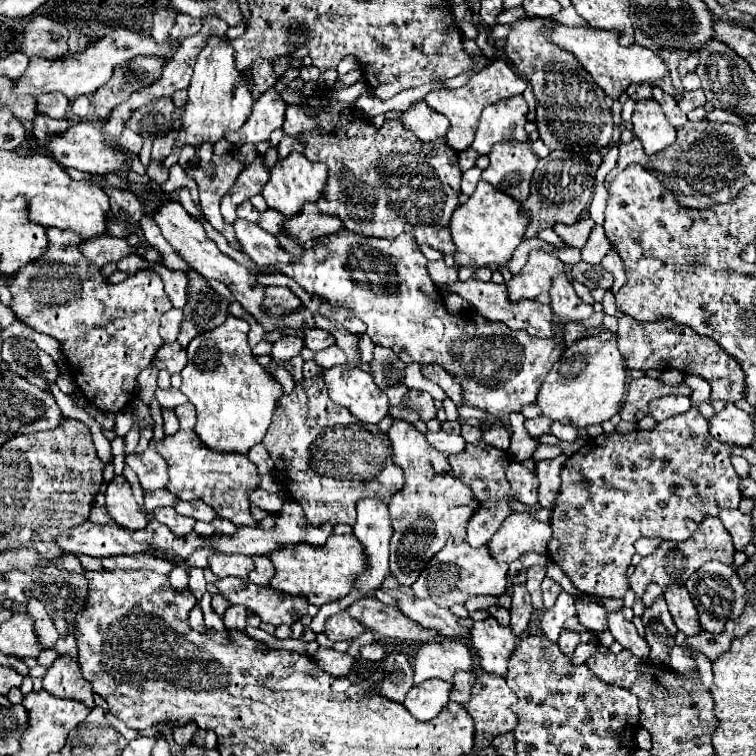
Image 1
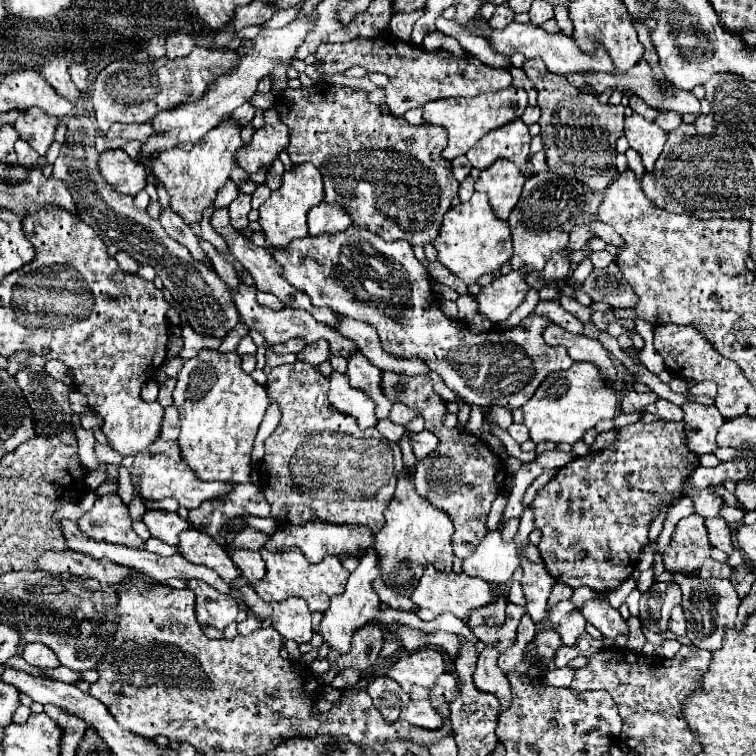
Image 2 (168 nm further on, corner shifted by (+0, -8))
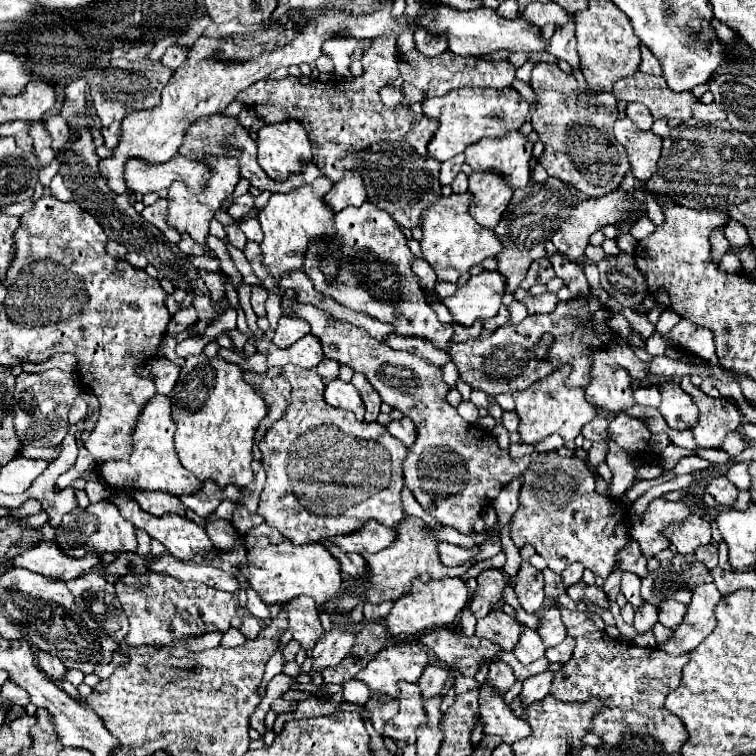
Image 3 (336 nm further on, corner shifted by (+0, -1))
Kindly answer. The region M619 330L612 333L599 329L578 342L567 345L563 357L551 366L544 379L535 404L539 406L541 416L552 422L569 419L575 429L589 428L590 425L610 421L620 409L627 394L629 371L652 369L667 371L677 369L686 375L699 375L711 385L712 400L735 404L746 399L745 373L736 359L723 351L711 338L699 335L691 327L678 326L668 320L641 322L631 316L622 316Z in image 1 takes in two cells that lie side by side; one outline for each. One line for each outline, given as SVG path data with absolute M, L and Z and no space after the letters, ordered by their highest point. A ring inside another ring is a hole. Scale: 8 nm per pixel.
M622 316L617 331L617 348L623 356L628 371L652 369L667 371L677 369L686 375L699 375L711 385L712 400L735 404L746 399L745 373L736 359L723 351L711 338L699 335L691 327L678 326L668 320L641 322L631 316Z
M604 329L593 334L597 333L599 335L595 337L587 334L586 338L567 345L563 357L551 366L535 400L543 418L555 422L566 417L568 425L581 429L610 421L614 415L620 414L624 395L627 394L629 371L617 348L617 335Z

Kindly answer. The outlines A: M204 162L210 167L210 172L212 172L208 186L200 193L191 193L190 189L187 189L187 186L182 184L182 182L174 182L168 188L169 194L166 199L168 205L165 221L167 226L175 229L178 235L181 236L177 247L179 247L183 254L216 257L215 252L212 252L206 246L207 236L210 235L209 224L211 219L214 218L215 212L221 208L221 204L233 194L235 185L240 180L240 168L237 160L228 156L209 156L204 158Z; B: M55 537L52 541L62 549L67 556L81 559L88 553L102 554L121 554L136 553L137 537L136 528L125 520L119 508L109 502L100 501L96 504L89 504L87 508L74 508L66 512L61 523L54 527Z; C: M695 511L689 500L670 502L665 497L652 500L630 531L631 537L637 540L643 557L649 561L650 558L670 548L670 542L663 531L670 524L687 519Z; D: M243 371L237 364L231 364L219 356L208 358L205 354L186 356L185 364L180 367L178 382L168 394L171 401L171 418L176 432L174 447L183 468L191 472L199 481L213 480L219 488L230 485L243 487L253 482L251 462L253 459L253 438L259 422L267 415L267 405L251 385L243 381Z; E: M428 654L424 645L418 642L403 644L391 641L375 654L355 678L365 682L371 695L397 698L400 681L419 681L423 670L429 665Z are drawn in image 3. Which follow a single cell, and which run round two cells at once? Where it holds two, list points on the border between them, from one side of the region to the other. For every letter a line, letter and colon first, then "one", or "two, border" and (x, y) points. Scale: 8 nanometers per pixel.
A: two, border (181, 236), (187, 234), (196, 243), (205, 246)
B: one
C: one
D: one
E: one

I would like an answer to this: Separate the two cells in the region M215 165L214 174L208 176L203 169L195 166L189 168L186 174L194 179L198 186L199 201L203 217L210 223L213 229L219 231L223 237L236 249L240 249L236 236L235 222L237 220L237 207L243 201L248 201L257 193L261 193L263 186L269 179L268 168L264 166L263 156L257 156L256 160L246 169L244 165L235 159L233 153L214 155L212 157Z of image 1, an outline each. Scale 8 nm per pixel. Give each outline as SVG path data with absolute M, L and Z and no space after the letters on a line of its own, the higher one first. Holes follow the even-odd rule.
M226 152L222 155L214 155L212 158L212 163L215 165L212 177L197 166L192 169L189 168L186 174L191 179L194 179L198 186L203 217L213 229L219 231L225 237L228 243L232 244L236 249L240 249L235 224L229 224L224 221L220 211L220 202L235 184L235 180L243 171L244 165L235 159L233 153Z
M257 156L249 167L241 171L231 190L220 202L220 211L225 222L235 224L238 218L236 215L238 205L261 193L269 179L269 172L270 170L264 166L263 156Z

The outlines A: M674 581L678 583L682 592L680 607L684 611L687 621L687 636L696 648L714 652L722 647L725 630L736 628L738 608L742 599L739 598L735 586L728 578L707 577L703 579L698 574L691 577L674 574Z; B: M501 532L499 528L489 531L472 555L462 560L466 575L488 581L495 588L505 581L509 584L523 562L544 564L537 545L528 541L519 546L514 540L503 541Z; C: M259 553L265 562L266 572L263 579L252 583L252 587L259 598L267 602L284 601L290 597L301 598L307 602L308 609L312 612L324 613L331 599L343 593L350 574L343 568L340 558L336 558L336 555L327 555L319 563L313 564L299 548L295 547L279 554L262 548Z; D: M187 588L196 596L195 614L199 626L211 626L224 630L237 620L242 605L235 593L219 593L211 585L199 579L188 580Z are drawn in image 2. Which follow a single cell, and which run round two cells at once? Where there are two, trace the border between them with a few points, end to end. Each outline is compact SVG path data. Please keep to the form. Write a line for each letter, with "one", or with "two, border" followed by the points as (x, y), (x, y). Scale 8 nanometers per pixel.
A: one
B: one
C: one
D: one

